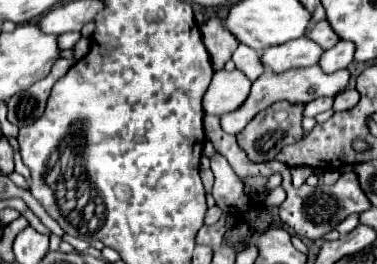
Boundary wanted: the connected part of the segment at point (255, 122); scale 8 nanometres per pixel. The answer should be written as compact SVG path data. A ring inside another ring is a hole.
M277 101L275 105L269 105L267 109L257 113L241 133L237 133L239 147L245 149L247 155L255 161L273 159L283 145L291 145L291 143L303 139L303 135L305 135L305 129L301 127L303 107L305 105L291 105L289 101Z

